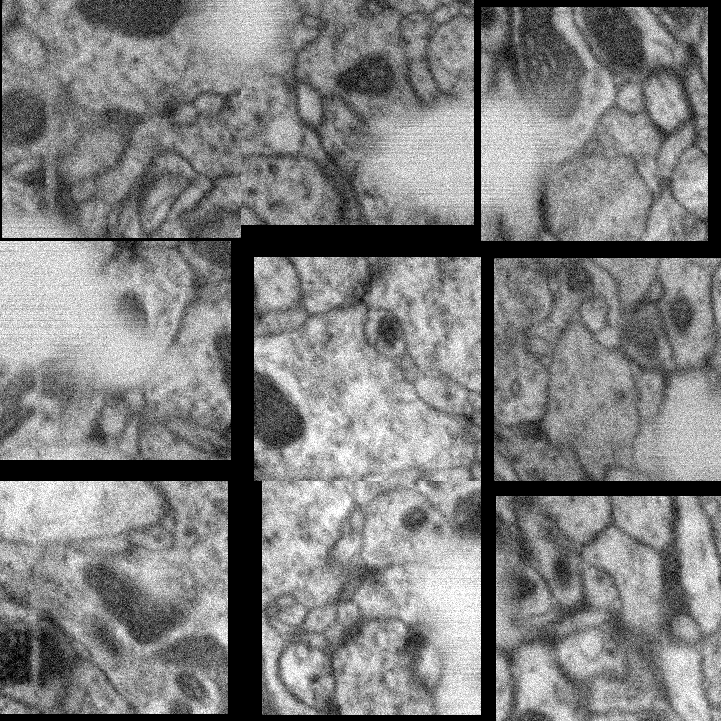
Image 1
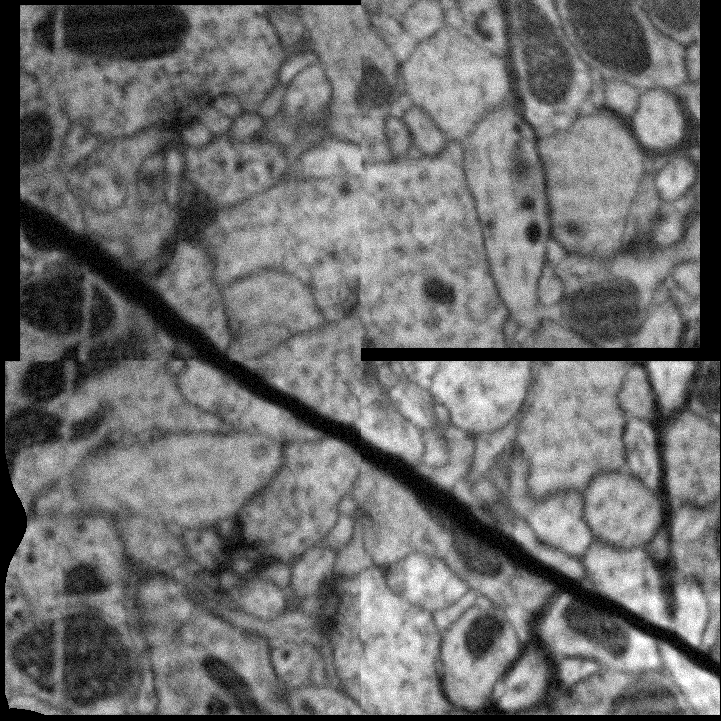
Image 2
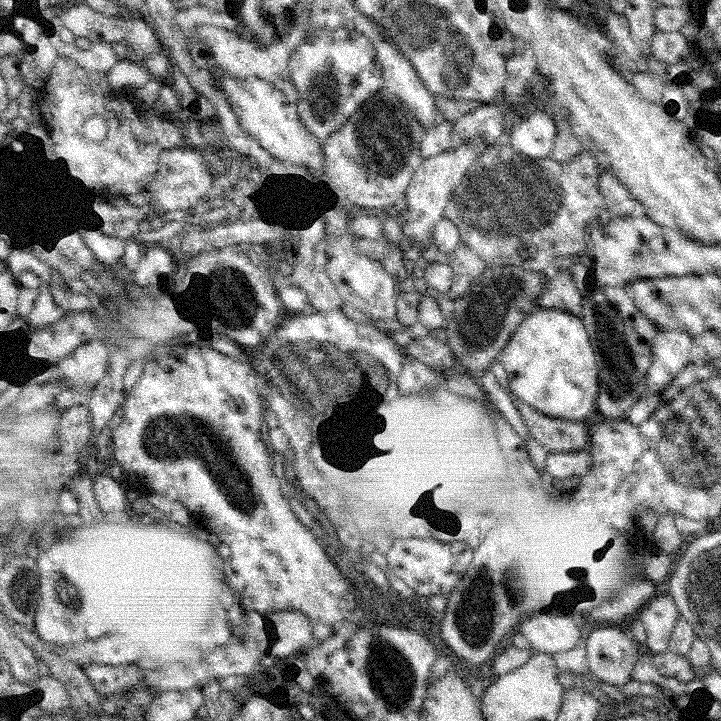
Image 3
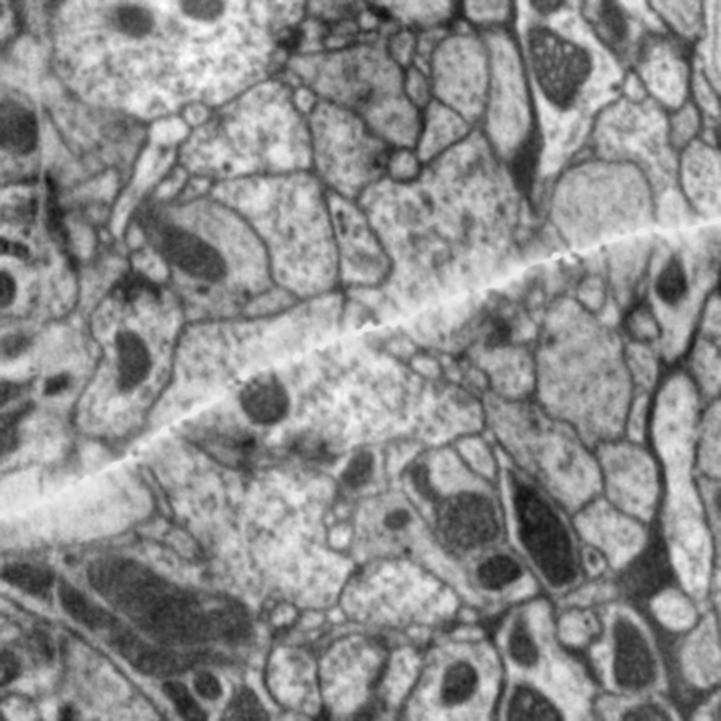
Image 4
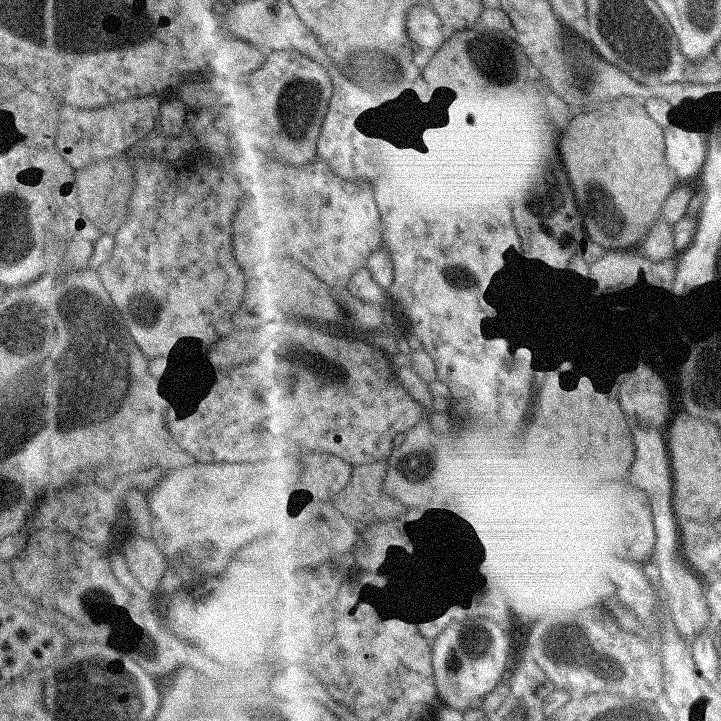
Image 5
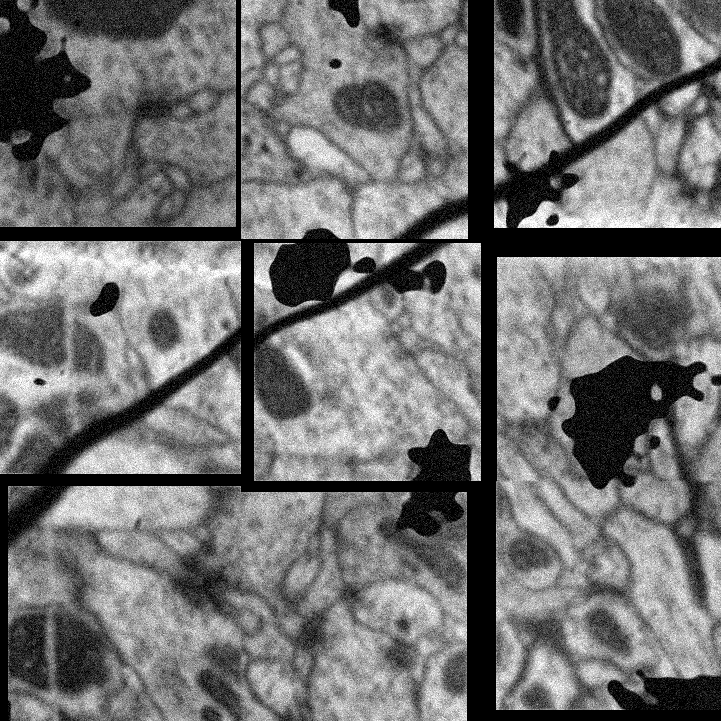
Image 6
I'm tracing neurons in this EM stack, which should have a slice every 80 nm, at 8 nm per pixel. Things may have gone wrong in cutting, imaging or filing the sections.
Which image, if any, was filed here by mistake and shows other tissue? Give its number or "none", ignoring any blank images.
3

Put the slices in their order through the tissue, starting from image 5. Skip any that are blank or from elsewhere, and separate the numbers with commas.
5, 2, 6, 1, 4

